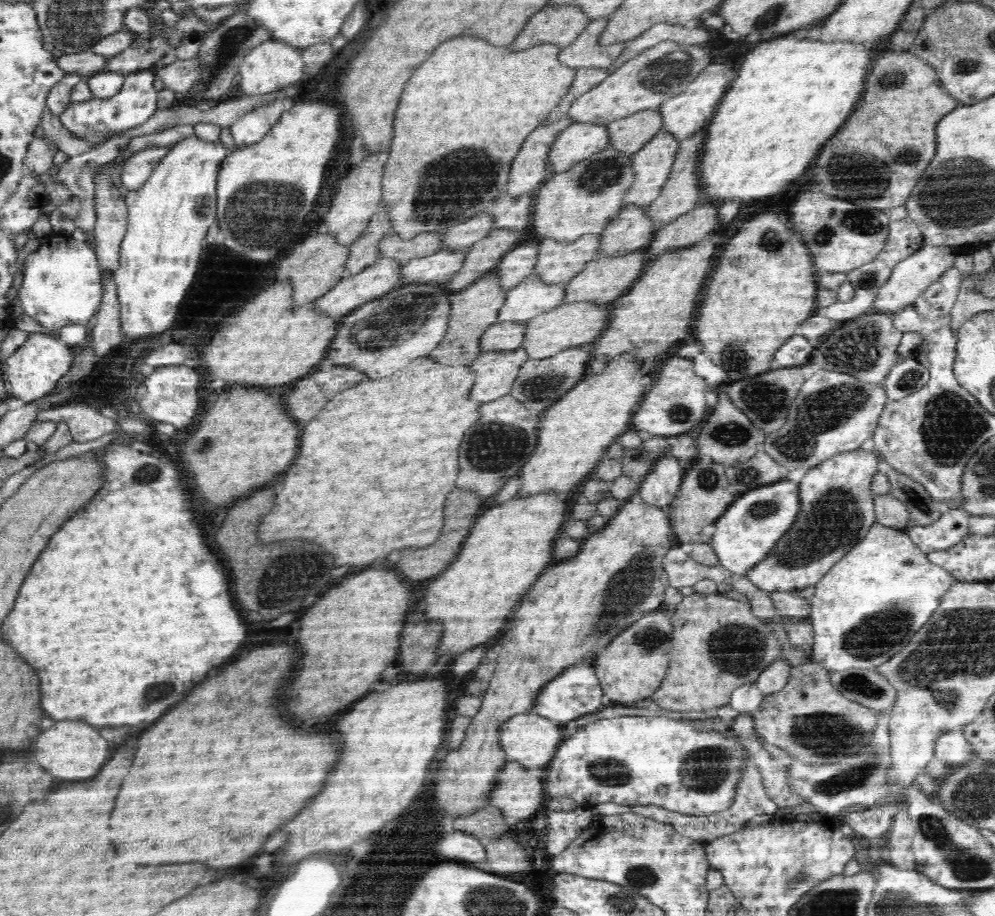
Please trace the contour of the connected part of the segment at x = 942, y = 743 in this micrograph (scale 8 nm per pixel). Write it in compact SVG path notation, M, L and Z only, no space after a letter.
M961 727L944 731L936 739L933 758L945 762L950 769L963 765L972 754L972 745L966 740Z

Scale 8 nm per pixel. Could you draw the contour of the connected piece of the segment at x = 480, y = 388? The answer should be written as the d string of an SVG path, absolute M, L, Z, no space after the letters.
M523 348L504 352L482 351L470 364L475 372L470 398L476 402L492 402L511 392L520 367L529 359Z

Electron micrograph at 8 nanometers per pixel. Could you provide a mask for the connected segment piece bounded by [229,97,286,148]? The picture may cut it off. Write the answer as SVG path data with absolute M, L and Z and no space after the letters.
M278 97L268 104L259 106L243 114L229 126L234 138L235 148L245 147L258 142L280 120L286 111L286 97Z

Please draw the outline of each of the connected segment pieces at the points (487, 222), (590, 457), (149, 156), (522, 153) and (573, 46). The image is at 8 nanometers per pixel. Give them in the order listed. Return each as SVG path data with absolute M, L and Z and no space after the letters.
M488 210L478 212L474 218L447 230L441 240L442 247L447 250L464 250L482 238L488 237L493 228L491 213Z
M624 354L614 358L600 376L586 376L584 382L580 381L549 406L540 415L538 446L518 474L522 477L522 486L516 497L541 493L565 495L584 481L588 473L592 474L606 450L632 428L633 415L644 398L644 390L648 390L640 384L644 382L640 378L644 378L644 374L634 354Z
M158 146L158 147L148 147L144 150L139 150L134 154L131 154L126 160L125 163L121 166L120 174L117 178L117 183L124 185L124 188L127 188L129 191L136 191L138 188L144 186L144 182L150 178L152 171L155 166L159 163L159 160L166 156L166 153L170 150L171 146Z
M568 116L558 122L545 122L527 136L512 161L507 194L520 196L526 192L536 192L546 181L547 154L556 135L572 123Z
M609 16L590 21L586 28L567 47L558 53L558 62L568 68L607 69L620 56L626 42L602 46L598 39L606 26Z

